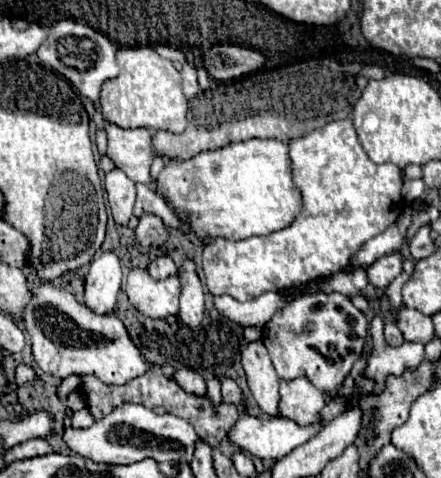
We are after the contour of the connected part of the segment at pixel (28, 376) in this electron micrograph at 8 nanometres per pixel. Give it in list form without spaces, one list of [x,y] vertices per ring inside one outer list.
[[[20,364],[18,368],[16,368],[16,384],[20,386],[20,384],[34,384],[38,380],[38,376],[36,376],[36,370],[34,370],[34,366],[30,366],[30,364]]]

